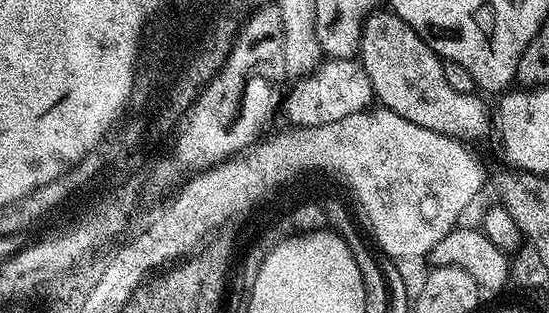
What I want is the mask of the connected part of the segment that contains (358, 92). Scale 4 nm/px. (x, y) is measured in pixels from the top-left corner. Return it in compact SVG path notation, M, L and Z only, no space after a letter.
M359 58L328 59L321 62L313 74L297 83L300 84L288 97L286 95L286 117L300 127L314 128L337 123L342 121L342 117L350 117L350 113L371 108L374 103L370 77L366 77L366 69Z

